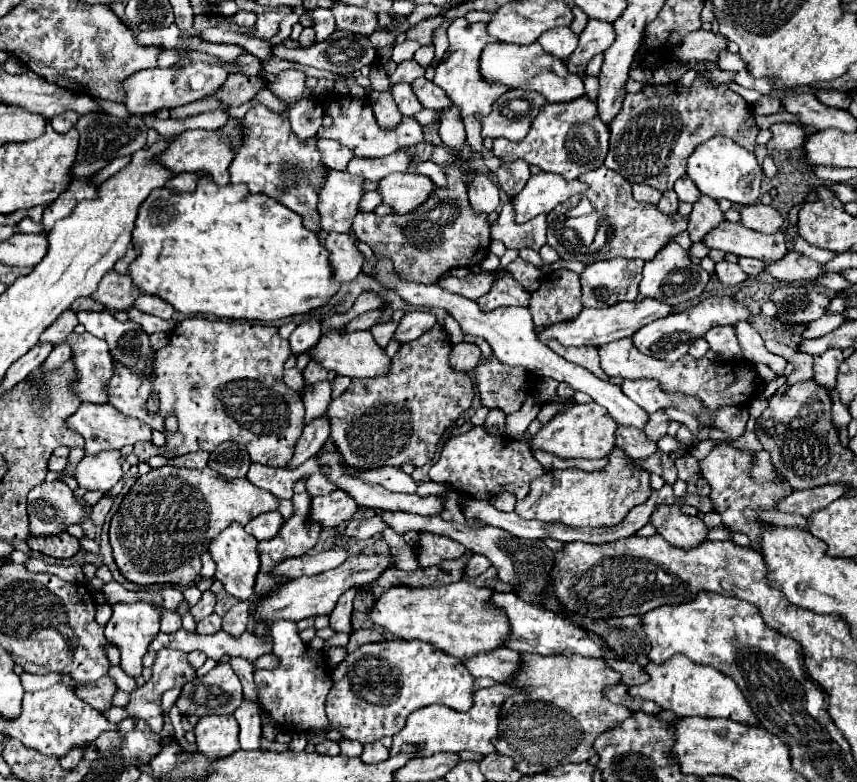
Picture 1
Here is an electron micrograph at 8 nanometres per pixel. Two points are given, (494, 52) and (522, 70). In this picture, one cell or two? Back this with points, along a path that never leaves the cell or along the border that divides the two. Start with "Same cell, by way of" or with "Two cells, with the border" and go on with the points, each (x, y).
Same cell, by way of (506, 63)

